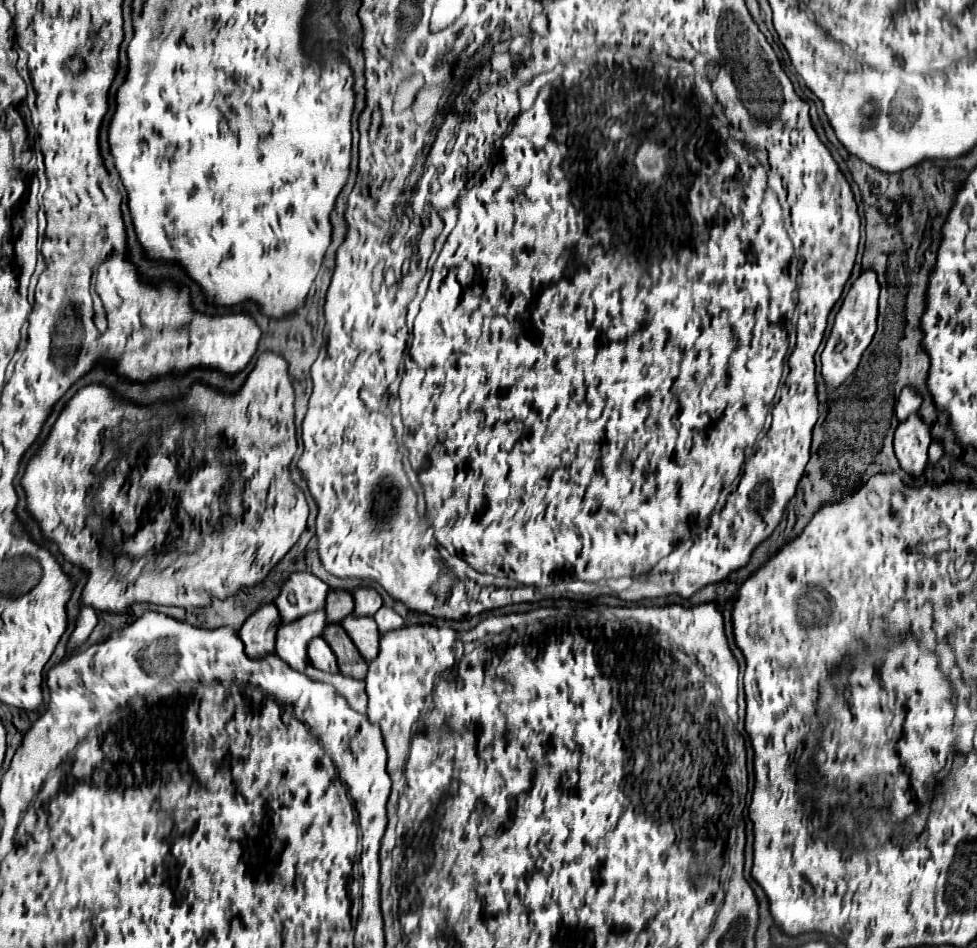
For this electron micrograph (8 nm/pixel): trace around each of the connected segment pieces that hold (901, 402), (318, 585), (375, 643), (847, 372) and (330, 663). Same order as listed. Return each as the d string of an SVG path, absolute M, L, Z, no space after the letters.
M905 388L905 390L901 392L901 396L899 396L899 400L897 400L897 406L895 406L895 414L897 414L899 422L903 422L909 414L913 414L913 412L919 410L921 400L915 400L915 398L917 398L917 394L915 394L913 390L909 390L909 388Z
M295 572L281 586L279 596L275 598L275 606L283 622L293 622L305 614L325 608L327 592L329 586L315 574Z
M349 614L341 622L341 626L349 634L353 644L361 652L361 656L367 662L371 662L377 656L377 652L379 652L379 638L381 638L381 634L377 630L377 622L373 622L373 618L367 618L367 616Z
M873 270L861 272L861 276L853 282L851 290L847 292L847 296L841 304L841 310L837 312L831 336L829 336L827 346L821 354L821 362L823 362L821 372L823 372L823 378L825 378L829 390L837 388L841 382L847 380L847 376L851 376L855 372L863 352L871 344L873 334L877 330L877 298L879 298L877 274Z
M321 636L313 638L313 642L309 642L307 652L309 652L309 658L311 658L313 666L317 666L319 670L331 672L331 674L339 672L339 668L337 668L337 658L335 658L333 650L329 648L329 644L327 644Z

